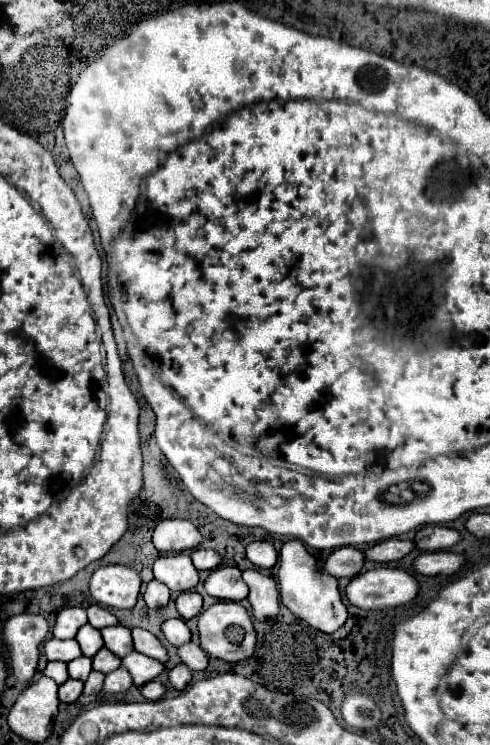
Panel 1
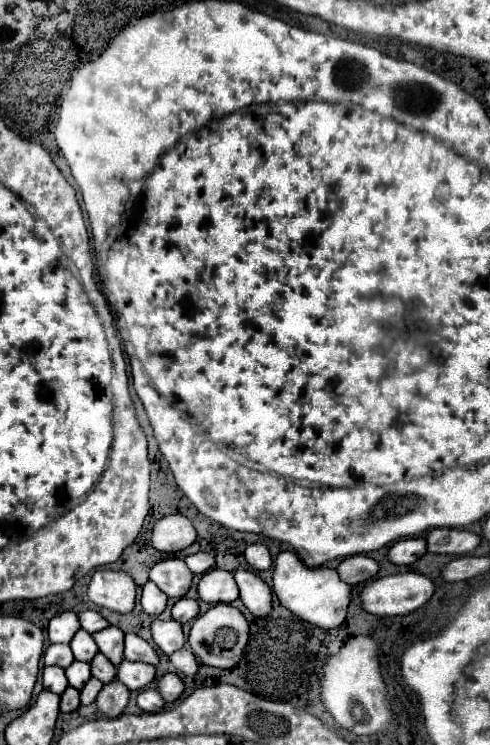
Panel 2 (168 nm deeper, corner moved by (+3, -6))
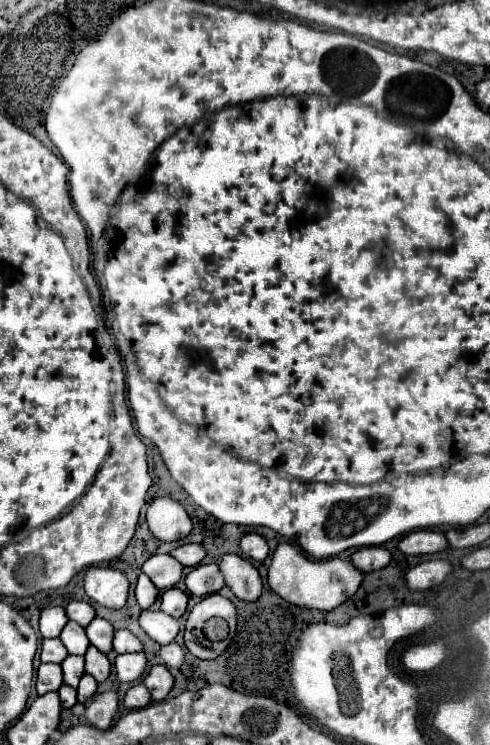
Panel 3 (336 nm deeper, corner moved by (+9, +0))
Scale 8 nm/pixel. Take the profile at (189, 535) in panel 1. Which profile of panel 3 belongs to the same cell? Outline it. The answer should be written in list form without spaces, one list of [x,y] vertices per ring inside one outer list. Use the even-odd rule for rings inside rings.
[[[170,497],[154,499],[148,507],[146,521],[158,541],[178,541],[192,531],[192,521],[188,513]]]

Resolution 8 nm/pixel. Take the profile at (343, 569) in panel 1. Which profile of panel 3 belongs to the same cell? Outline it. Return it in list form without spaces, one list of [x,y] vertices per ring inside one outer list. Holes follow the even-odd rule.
[[[362,547],[352,553],[350,561],[358,571],[370,573],[390,563],[390,551],[386,551],[384,547]]]

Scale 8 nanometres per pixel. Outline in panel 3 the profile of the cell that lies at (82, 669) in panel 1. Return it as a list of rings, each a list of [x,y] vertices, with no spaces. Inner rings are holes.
[[[68,655],[62,661],[62,669],[64,669],[64,683],[70,685],[70,687],[76,687],[80,677],[84,675],[84,657]]]

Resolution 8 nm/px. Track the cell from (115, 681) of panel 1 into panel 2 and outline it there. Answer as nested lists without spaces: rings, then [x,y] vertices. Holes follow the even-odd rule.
[[[112,681],[112,683],[104,685],[104,689],[100,691],[100,695],[96,699],[98,711],[104,717],[114,719],[124,713],[124,707],[128,705],[128,697],[130,697],[130,691],[120,681]]]

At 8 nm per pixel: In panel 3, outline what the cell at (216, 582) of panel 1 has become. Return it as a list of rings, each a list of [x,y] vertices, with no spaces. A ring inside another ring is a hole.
[[[198,565],[186,575],[186,587],[192,595],[212,595],[226,585],[218,565]]]

